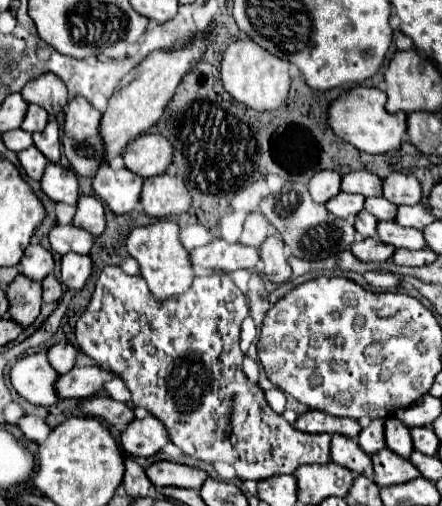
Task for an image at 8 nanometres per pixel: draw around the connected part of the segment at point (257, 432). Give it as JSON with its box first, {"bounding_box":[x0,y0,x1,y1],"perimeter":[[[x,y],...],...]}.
{"bounding_box":[75,266,331,480],"perimeter":[[[105,266],[87,310],[75,324],[75,338],[77,346],[95,364],[105,366],[125,382],[133,406],[145,408],[163,422],[169,440],[187,456],[209,464],[227,462],[241,480],[265,480],[277,474],[293,474],[301,464],[329,462],[331,436],[297,432],[281,414],[271,410],[263,390],[243,374],[241,362],[245,354],[239,348],[239,332],[247,314],[245,294],[225,272],[197,276],[187,292],[159,302],[141,276],[127,276],[117,266]]]}

